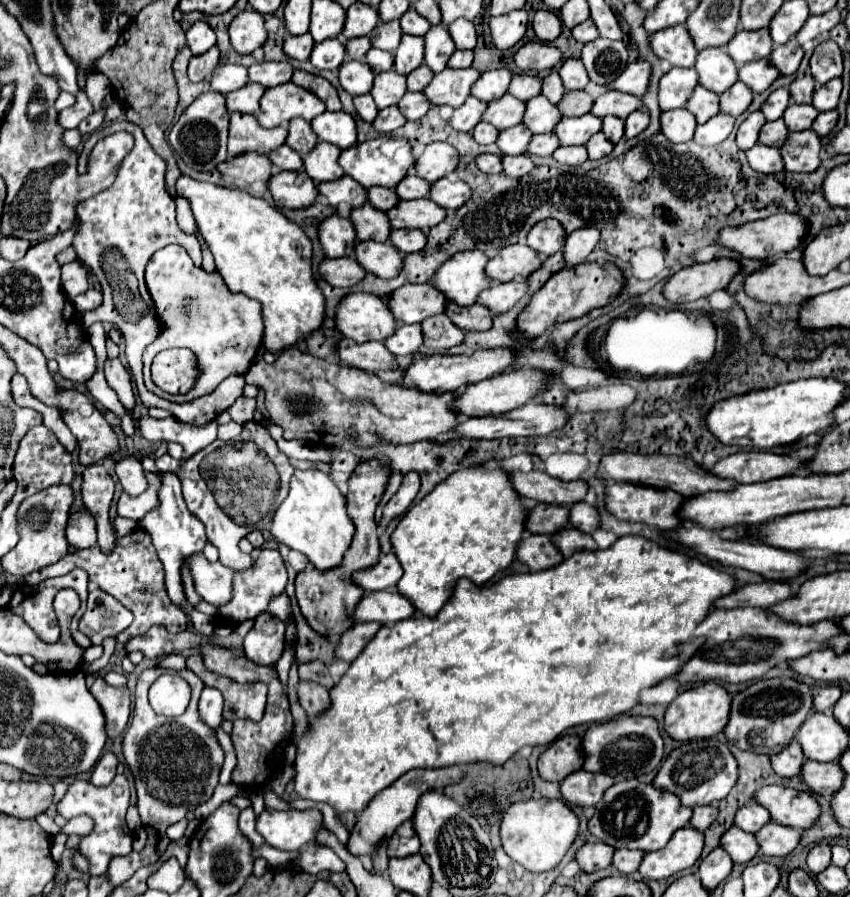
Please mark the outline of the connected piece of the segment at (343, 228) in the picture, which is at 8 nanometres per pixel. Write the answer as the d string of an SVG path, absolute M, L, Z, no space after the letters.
M333 213L319 225L319 241L327 257L345 257L353 253L357 245L355 227L349 219Z

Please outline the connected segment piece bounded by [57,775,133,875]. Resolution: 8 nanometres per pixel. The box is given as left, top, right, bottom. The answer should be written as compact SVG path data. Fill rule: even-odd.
M117 775L113 779L113 783L109 783L105 787L95 787L95 785L89 785L89 781L79 779L67 789L65 797L57 803L57 813L65 819L85 813L95 821L93 831L87 837L81 837L81 845L79 845L79 851L91 863L91 869L89 869L91 875L107 875L107 867L113 857L131 853L133 835L125 823L127 807L129 807L129 783L127 783L125 775Z

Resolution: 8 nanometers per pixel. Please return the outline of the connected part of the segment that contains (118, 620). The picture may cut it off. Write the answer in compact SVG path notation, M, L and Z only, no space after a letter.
M99 587L89 589L87 609L79 621L79 631L85 633L93 645L101 645L107 637L117 637L133 621L133 613L107 595Z

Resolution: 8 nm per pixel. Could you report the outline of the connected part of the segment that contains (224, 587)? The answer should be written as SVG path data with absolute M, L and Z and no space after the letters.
M197 553L185 563L195 579L197 593L213 605L225 605L233 597L233 571L229 567L217 563L209 563L203 553Z

